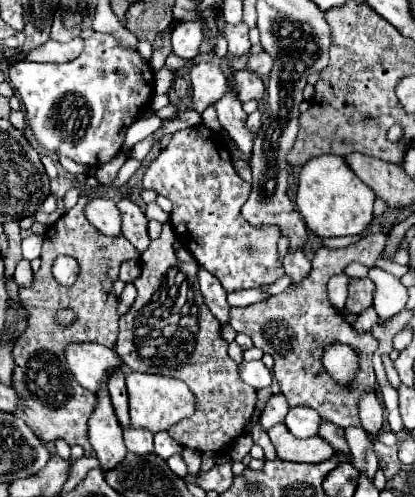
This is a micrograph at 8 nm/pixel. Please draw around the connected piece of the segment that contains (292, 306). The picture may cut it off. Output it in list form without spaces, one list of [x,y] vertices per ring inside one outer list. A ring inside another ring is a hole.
[[[368,233],[362,237],[360,243],[332,249],[332,247],[320,247],[312,259],[312,271],[308,277],[304,277],[300,283],[290,285],[284,293],[270,297],[268,301],[248,305],[248,307],[234,307],[230,313],[230,325],[252,337],[254,347],[260,347],[264,353],[274,357],[274,377],[280,383],[282,393],[288,397],[290,407],[296,405],[308,405],[314,411],[320,413],[322,419],[336,423],[338,427],[346,429],[348,425],[358,425],[358,397],[362,397],[362,391],[374,387],[376,377],[372,369],[372,353],[376,351],[378,341],[370,333],[356,333],[352,325],[342,317],[342,311],[334,309],[328,299],[326,283],[332,275],[338,275],[346,269],[348,263],[358,261],[368,267],[374,265],[378,255],[384,251],[388,241],[388,233]],[[332,343],[344,343],[350,345],[358,359],[358,377],[354,385],[340,385],[334,381],[322,365],[322,355],[326,345]]]

